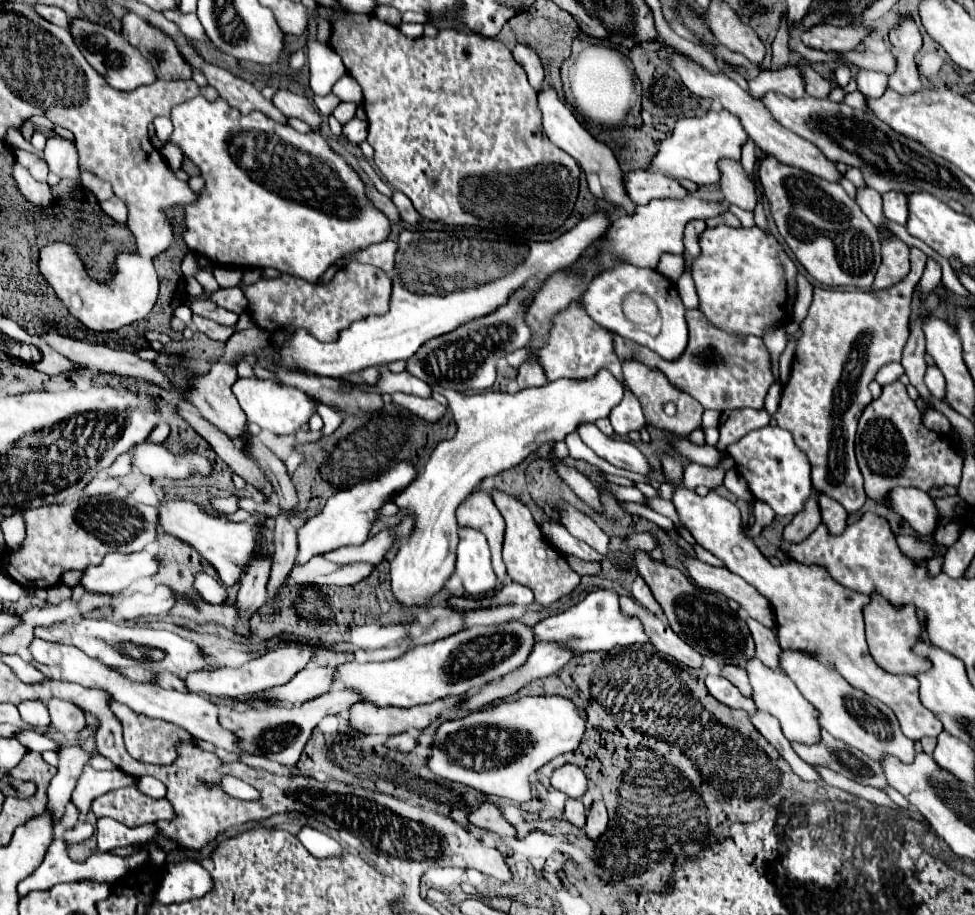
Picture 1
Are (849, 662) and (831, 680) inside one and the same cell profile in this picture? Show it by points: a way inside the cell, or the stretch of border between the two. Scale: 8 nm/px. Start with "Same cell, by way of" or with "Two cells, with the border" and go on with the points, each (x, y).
Two cells, with the border (782, 648), (795, 648), (813, 652), (823, 663), (834, 667), (853, 687), (860, 688), (869, 697), (874, 697), (888, 705), (893, 710), (900, 725)

